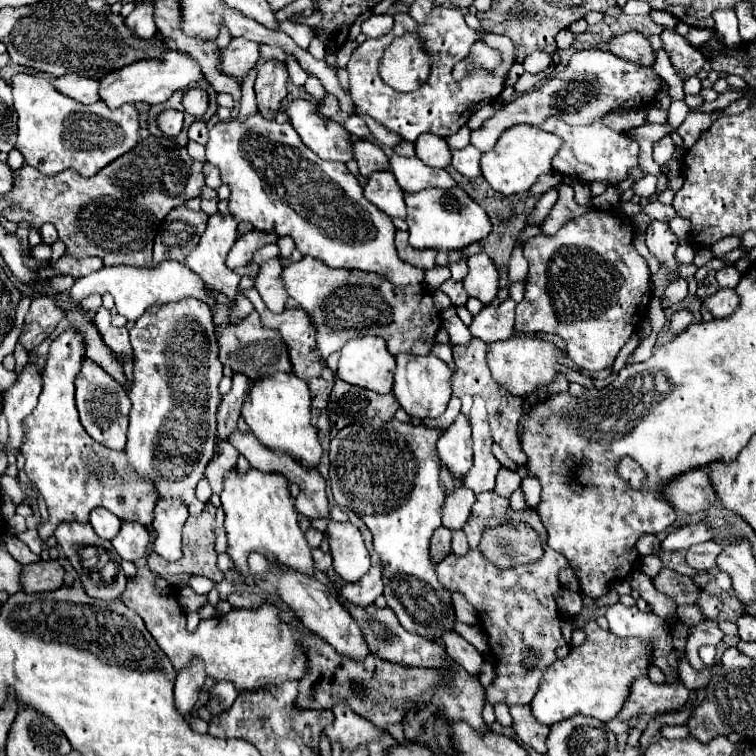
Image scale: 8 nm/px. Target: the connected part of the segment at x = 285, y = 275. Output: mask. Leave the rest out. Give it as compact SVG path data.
M303 257L301 261L289 263L283 269L281 279L287 295L303 311L307 311L317 331L317 349L323 359L359 335L383 337L391 355L427 355L435 345L437 331L441 329L441 315L431 293L427 293L423 285L397 287L377 273L331 269L313 257Z

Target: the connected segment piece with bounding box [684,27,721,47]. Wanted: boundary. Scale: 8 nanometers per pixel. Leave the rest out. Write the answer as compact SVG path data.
M692 27L691 30L684 36L686 41L692 46L702 45L714 36L720 36L713 29L699 29Z

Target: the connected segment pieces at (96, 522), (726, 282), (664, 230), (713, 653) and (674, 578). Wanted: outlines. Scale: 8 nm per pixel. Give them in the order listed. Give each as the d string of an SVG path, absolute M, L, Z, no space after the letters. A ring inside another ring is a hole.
M103 507L93 509L89 523L93 525L95 533L101 539L113 539L119 533L119 527L121 527L121 521L113 513L109 513L107 509L103 509Z
M731 265L731 267L723 267L723 269L719 269L715 277L717 277L717 281L719 281L721 287L735 289L737 283L739 283L739 279L741 279L741 273Z
M653 221L647 227L647 247L655 255L655 259L669 269L669 275L673 275L673 273L679 271L677 269L677 261L675 261L677 245L679 245L679 239L667 227L667 223Z
M705 645L699 649L699 657L707 667L713 667L717 663L717 649L713 645Z
M665 567L659 571L659 575L653 579L653 583L659 591L673 597L673 601L677 601L677 605L693 605L693 603L697 603L697 599L701 595L701 589L695 585L695 581L691 577L679 575Z

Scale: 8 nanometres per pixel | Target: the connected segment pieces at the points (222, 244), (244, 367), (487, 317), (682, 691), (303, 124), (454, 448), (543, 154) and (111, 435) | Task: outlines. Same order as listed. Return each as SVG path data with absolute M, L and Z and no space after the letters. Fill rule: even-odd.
M215 213L209 217L209 223L207 223L207 229L205 233L201 235L201 241L199 245L187 255L185 259L185 265L197 273L203 283L207 285L208 288L217 289L221 291L223 295L227 295L229 299L235 299L237 297L237 287L239 287L239 281L241 277L237 273L233 273L227 265L225 265L225 255L229 255L231 247L235 245L237 241L237 223L231 215L221 215L221 213Z
M257 311L249 313L245 319L241 319L237 323L227 319L227 323L215 325L215 329L219 335L219 341L217 341L219 343L219 361L223 365L229 365L235 373L245 373L251 381L257 381L257 379L267 377L277 371L291 373L291 363L289 363L285 343L281 341L277 331L261 325Z
M505 299L499 307L487 305L479 315L475 315L473 323L469 325L469 331L475 339L481 339L489 345L515 335L513 323L515 323L515 301Z
M639 677L633 681L629 697L621 707L617 719L629 721L631 717L639 715L657 715L667 711L677 711L687 703L689 691L677 683L663 683L657 685L649 677Z
M285 99L283 107L301 141L321 159L341 163L353 159L351 135L337 121L321 117L317 113L317 103L307 99Z
M463 413L457 415L457 419L437 439L437 451L441 463L451 471L451 475L463 479L473 463L469 417L465 417Z
M515 125L509 127L499 141L495 143L491 153L485 153L481 157L481 171L483 177L489 181L497 193L505 195L517 195L517 193L527 193L535 181L551 171L551 161L561 149L561 139L553 133L545 133L533 125Z
M85 359L75 379L75 387L77 387L77 409L85 431L107 449L121 451L125 447L129 409L131 409L131 401L123 385L117 383L113 377L109 377L97 363L93 363L91 359Z

